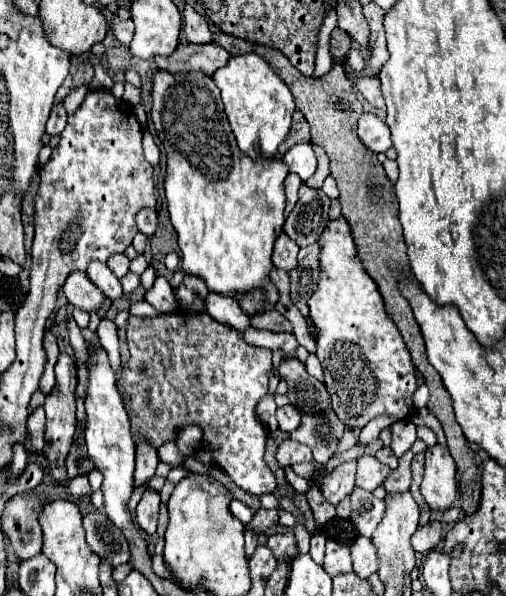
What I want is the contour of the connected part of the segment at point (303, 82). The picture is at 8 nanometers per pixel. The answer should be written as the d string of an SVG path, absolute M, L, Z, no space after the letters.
M210 27L210 31L214 35L214 43L224 47L230 55L244 55L244 53L250 53L250 51L256 51L258 55L264 55L264 59L274 67L274 71L280 75L280 79L290 87L298 111L292 117L290 135L278 147L278 155L282 157L296 143L308 143L310 141L310 129L312 129L312 143L320 145L326 151L326 155L330 159L330 173L336 179L338 189L340 189L340 199L338 201L342 205L342 215L350 225L350 233L354 237L358 257L360 257L366 273L372 275L374 283L378 285L378 291L380 291L380 295L384 299L386 313L390 315L390 319L396 323L398 331L402 333L404 343L406 343L406 347L408 347L408 351L412 355L412 363L422 373L424 383L430 389L428 411L434 413L438 417L438 421L442 423L442 429L446 433L452 459L456 461L456 473L458 473L458 479L460 479L460 507L462 507L462 511L466 515L476 513L478 507L480 507L482 459L468 447L468 441L466 441L466 437L462 433L462 427L458 427L458 423L454 419L450 393L446 391L438 371L428 363L424 337L420 333L420 327L418 327L418 323L416 323L416 319L412 315L412 309L410 309L408 301L402 297L402 293L398 289L398 277L402 275L402 269L404 269L404 275L410 271L408 257L406 257L406 243L404 243L402 227L400 227L400 221L398 221L398 199L396 199L396 193L394 193L394 185L388 181L388 177L386 177L386 173L382 169L382 163L376 159L376 155L372 151L368 151L362 145L362 141L356 135L356 123L358 123L358 119L362 115L362 103L358 101L354 89L350 87L350 81L348 81L348 77L344 73L344 65L336 63L326 77L316 81L314 77L304 77L300 71L296 71L292 67L292 63L284 55L280 55L280 51L274 51L270 47L262 47L262 45L244 41L244 39L238 39L238 37L230 37L230 35L222 33L218 27Z

